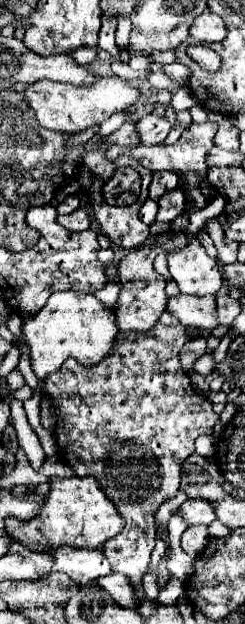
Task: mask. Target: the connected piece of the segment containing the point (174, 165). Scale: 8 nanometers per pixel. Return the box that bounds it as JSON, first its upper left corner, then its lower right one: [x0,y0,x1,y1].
[133,121,219,209]

